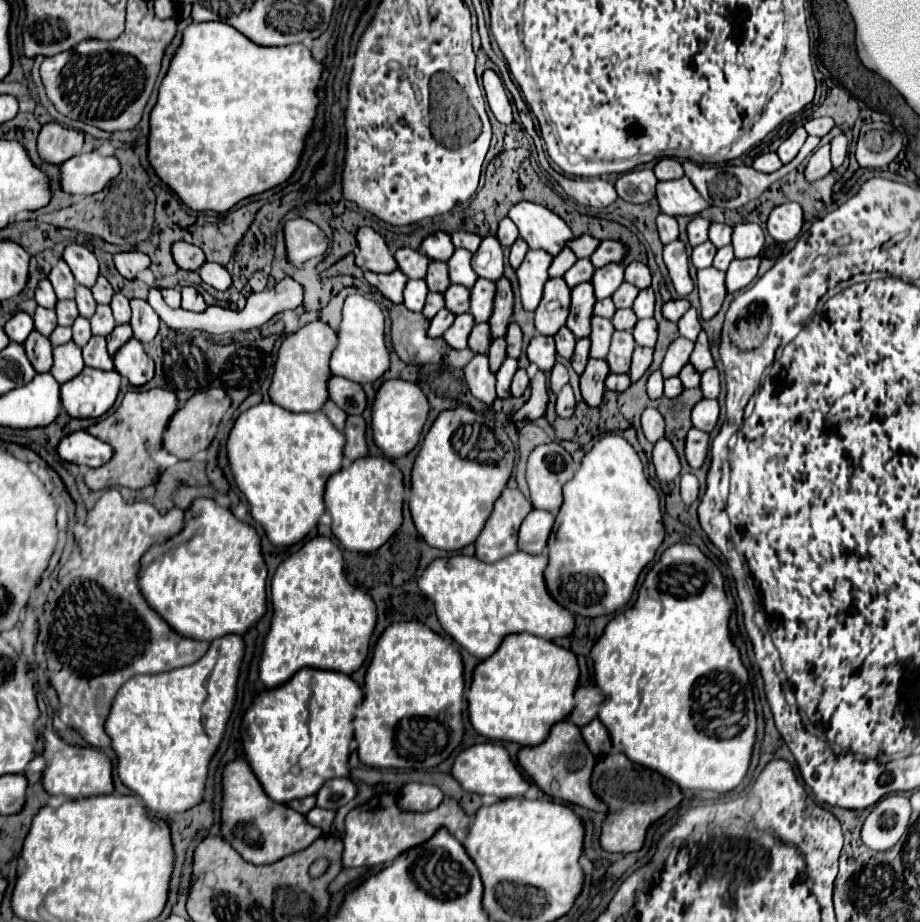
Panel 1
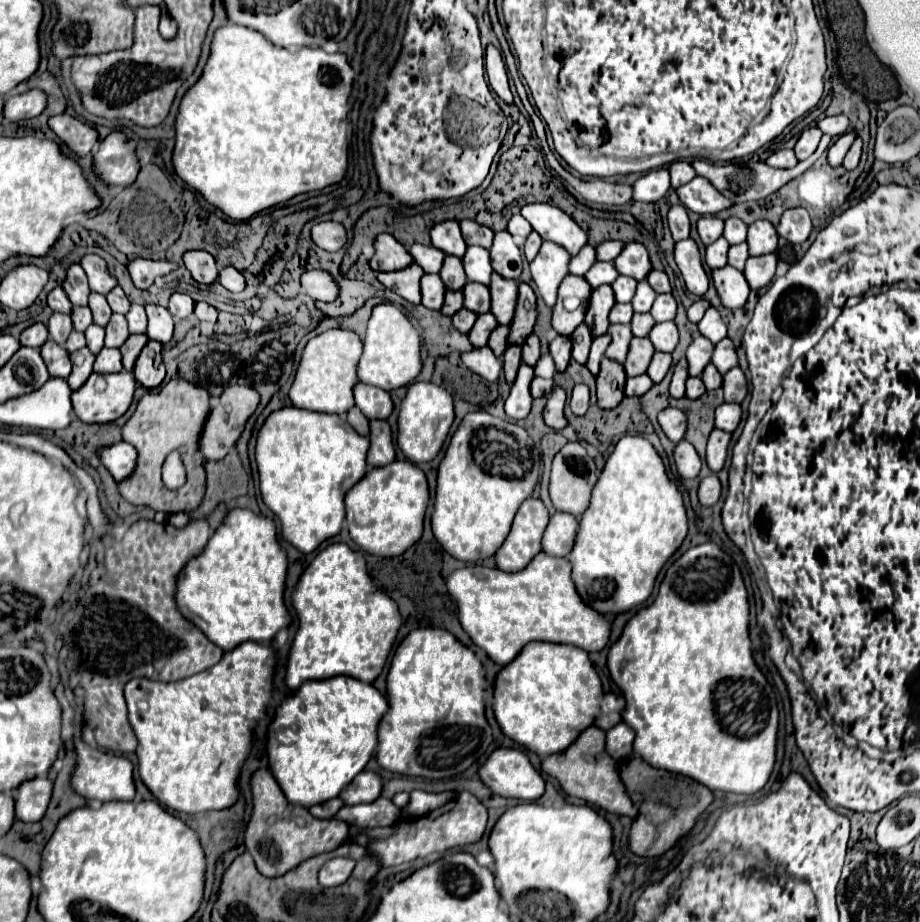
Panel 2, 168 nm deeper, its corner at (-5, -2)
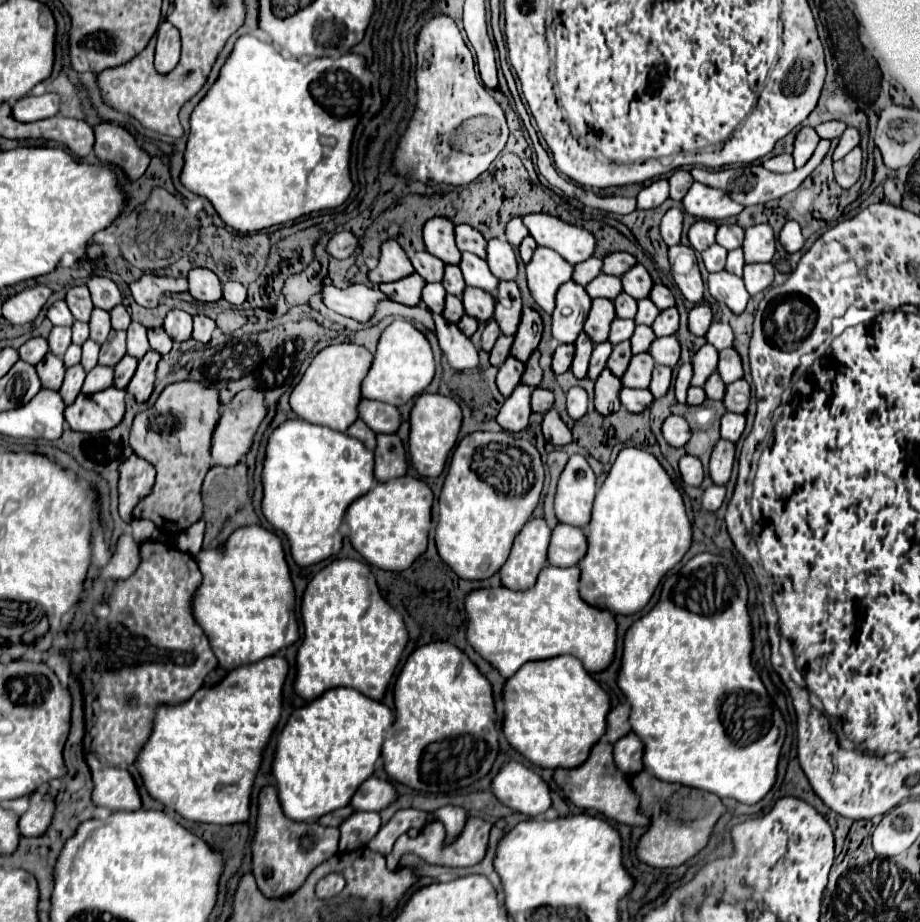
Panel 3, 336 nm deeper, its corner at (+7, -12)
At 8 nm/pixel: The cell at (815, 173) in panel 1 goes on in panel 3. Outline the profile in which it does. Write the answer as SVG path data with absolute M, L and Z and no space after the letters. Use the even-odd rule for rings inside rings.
M848 127L846 131L844 131L844 135L840 137L840 143L838 143L838 147L834 149L834 161L838 161L838 159L842 159L846 153L850 153L856 145L860 143L860 133L858 133L858 129L856 127Z

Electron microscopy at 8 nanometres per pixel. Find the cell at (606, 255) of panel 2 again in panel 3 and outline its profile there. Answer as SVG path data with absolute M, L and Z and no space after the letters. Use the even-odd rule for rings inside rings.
M612 253L604 259L604 273L622 277L626 271L630 271L636 265L636 257L630 253Z

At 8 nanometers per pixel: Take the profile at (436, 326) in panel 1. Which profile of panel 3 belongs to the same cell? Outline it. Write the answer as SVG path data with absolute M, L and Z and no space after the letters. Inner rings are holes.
M464 315L464 317L462 317L462 321L458 323L458 327L460 327L460 331L462 331L466 337L472 337L472 335L476 333L476 329L478 329L478 321L476 321L474 317Z

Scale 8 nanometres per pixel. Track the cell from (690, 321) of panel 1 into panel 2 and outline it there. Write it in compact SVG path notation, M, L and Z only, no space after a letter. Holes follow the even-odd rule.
M710 307L710 309L704 313L702 321L698 323L698 331L716 345L720 339L726 337L726 323L722 321L720 313L718 313L714 307Z

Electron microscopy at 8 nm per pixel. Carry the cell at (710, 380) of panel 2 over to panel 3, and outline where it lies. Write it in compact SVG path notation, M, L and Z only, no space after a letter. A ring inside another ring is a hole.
M712 373L710 379L704 385L704 391L706 391L708 399L724 399L724 389L726 389L726 385L724 385L724 381L718 373Z

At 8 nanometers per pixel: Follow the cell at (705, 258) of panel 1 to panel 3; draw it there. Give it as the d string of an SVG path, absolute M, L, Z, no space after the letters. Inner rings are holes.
M714 243L710 249L706 249L706 251L702 253L702 259L704 259L706 269L708 269L710 273L714 273L714 271L722 271L722 269L724 269L726 255L728 255L728 251L726 251L724 247L720 247L718 243Z

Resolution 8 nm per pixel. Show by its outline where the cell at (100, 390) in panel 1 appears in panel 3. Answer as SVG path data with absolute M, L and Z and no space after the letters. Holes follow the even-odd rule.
M108 387L94 395L80 393L76 401L66 407L64 417L74 431L100 433L116 427L124 417L126 391Z

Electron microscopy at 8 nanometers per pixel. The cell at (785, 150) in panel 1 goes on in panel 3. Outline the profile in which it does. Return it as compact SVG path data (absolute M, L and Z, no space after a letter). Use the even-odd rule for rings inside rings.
M802 127L794 141L794 163L796 167L802 167L814 153L820 137L814 127Z

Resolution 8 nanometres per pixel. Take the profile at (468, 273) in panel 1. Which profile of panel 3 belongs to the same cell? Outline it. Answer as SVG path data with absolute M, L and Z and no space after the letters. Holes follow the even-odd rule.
M462 253L460 269L464 273L466 285L480 287L488 293L496 293L496 285L500 281L492 275L492 271L488 269L488 263L484 259L480 259L478 255L472 255L472 253Z

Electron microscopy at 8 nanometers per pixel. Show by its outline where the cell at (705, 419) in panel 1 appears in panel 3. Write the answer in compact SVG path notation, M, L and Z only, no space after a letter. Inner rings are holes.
M726 413L722 417L722 427L720 427L720 433L722 433L722 439L728 439L728 441L738 441L742 437L746 429L746 415L738 415L738 413Z

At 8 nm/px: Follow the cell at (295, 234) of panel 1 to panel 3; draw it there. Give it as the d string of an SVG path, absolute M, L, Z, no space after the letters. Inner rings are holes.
M350 231L336 233L330 239L330 243L328 243L328 253L332 257L336 257L336 259L346 259L346 257L350 257L360 247L360 243L362 241L354 233L350 233Z

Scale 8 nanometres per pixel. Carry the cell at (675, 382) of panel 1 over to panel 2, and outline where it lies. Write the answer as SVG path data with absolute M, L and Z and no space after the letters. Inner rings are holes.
M688 377L688 383L686 383L686 397L688 397L688 399L700 397L704 391L706 391L706 387L704 387L704 383L700 381L700 377Z

